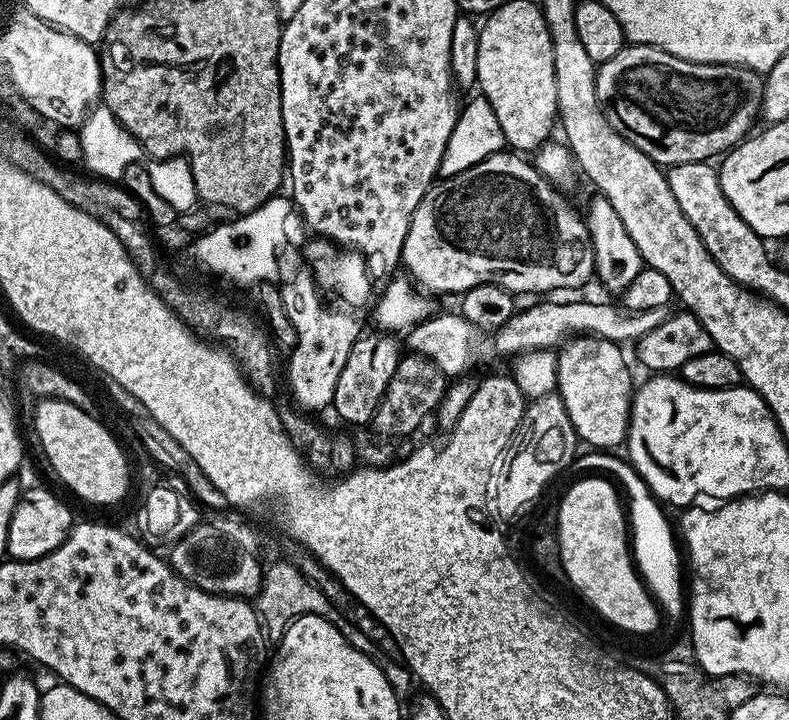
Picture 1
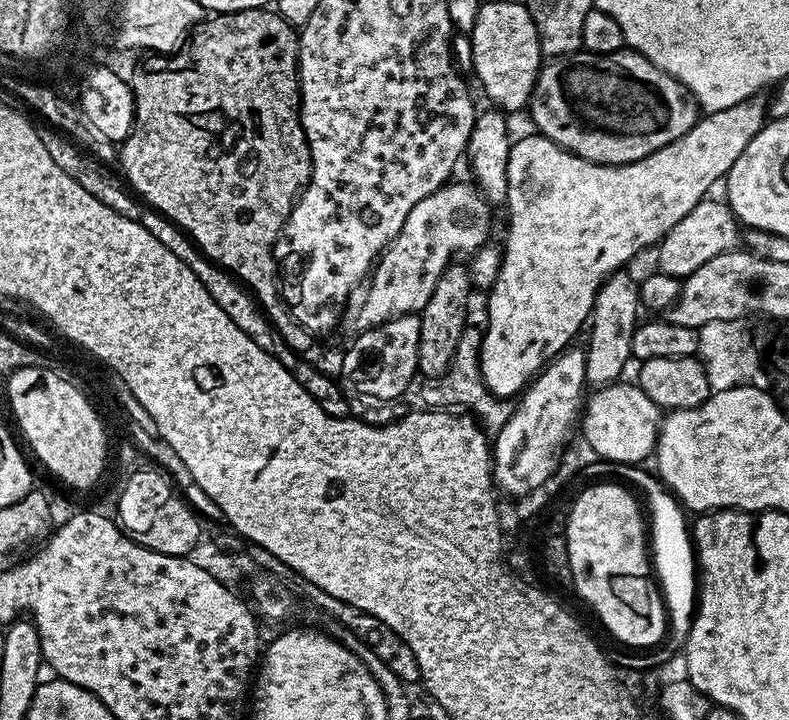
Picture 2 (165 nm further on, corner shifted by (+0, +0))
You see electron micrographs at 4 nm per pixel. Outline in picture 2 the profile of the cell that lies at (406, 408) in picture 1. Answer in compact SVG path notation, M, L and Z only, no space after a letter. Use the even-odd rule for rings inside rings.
M453 262L448 265L448 269L444 271L438 278L438 282L434 286L434 294L430 294L430 302L426 302L426 306L419 312L420 317L420 333L418 334L418 354L416 367L421 377L426 377L429 381L437 381L447 372L451 359L454 358L455 348L462 338L465 325L469 323L468 318L468 295L474 292L470 274L468 273L469 265L462 262Z

